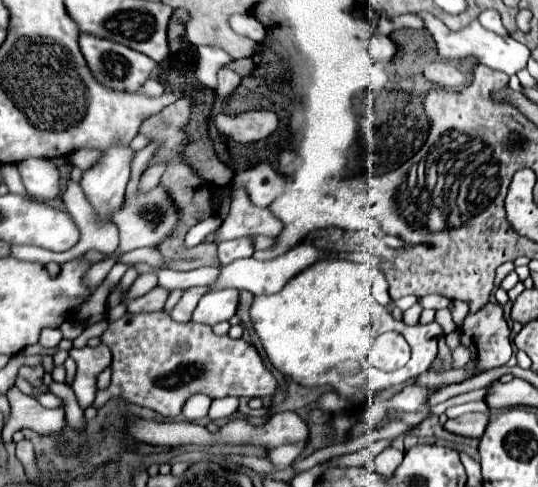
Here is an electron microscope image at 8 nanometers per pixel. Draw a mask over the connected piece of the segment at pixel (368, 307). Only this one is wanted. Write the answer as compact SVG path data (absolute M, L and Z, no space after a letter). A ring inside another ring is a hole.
M317 261L315 265L307 267L299 275L295 275L279 293L275 295L265 295L265 297L255 297L251 305L251 321L255 327L257 337L263 343L263 349L273 363L273 367L283 373L285 377L291 377L293 381L301 385L329 385L333 387L339 395L349 397L353 406L365 407L365 420L359 416L358 431L350 431L352 437L357 437L367 431L373 430L386 419L386 412L373 412L373 402L375 393L383 391L391 385L403 385L409 379L425 373L431 365L431 361L437 357L437 341L443 335L443 329L437 321L429 325L407 325L403 321L397 321L389 315L389 311L379 305L371 293L371 279L373 273L367 265L361 263L351 263L351 261ZM385 331L397 331L403 335L405 341L411 347L411 359L403 369L397 369L395 373L385 373L375 369L371 363L367 363L367 349L373 345L373 341L385 333Z

